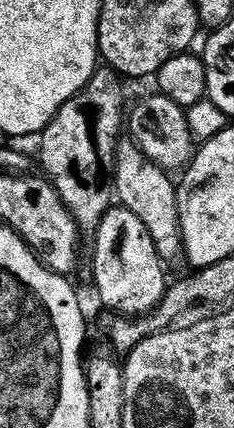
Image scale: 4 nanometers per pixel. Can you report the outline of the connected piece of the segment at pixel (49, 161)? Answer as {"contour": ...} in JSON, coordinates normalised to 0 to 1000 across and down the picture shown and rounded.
{"contour":[[[423,154],[376,182],[376,192],[359,192],[359,201],[325,220],[308,220],[308,229],[291,229],[291,238],[274,238],[256,248],[256,257],[239,257],[239,266],[179,301],[171,318],[171,341],[154,357],[154,374],[179,381],[175,400],[188,404],[192,418],[239,444],[239,453],[274,472],[274,481],[308,500],[308,509],[325,519],[338,544],[397,547],[427,528],[427,509],[444,509],[444,500],[491,465],[487,453],[487,355],[504,346],[513,311],[530,299],[530,252],[521,262],[526,222],[526,180],[509,178],[483,159],[466,154]]]}

